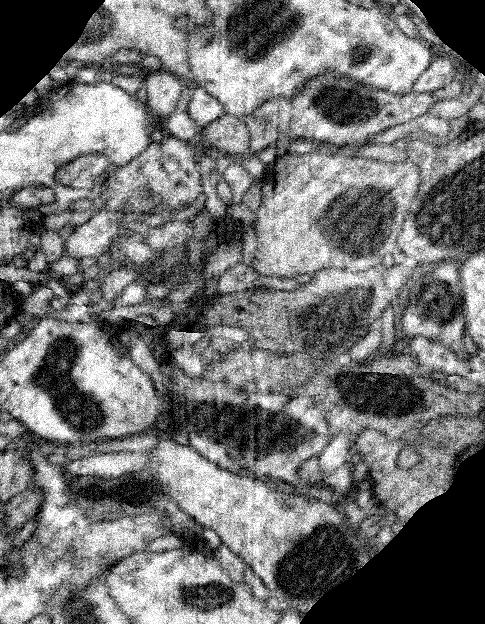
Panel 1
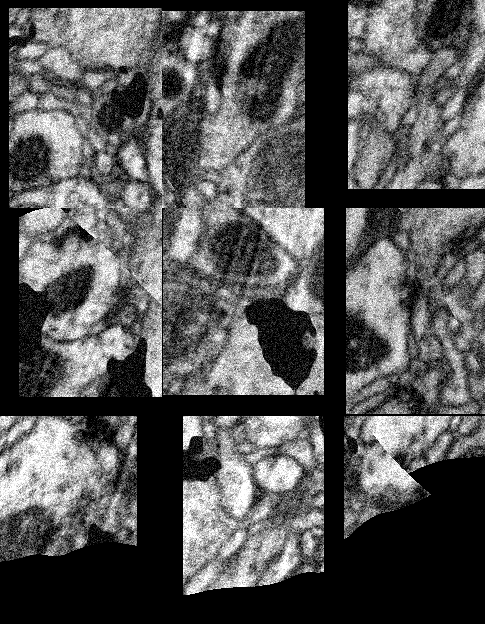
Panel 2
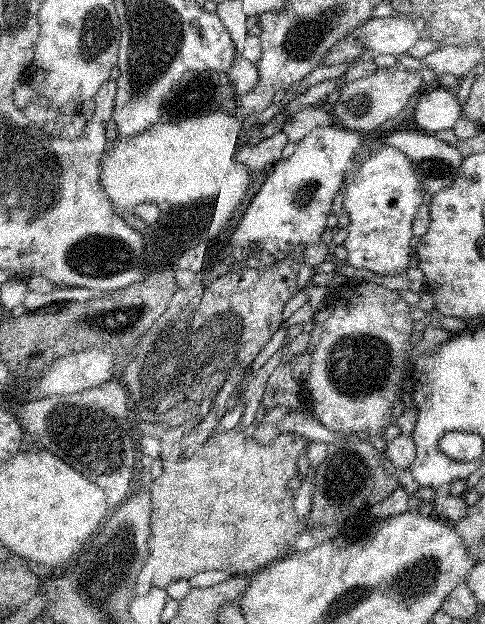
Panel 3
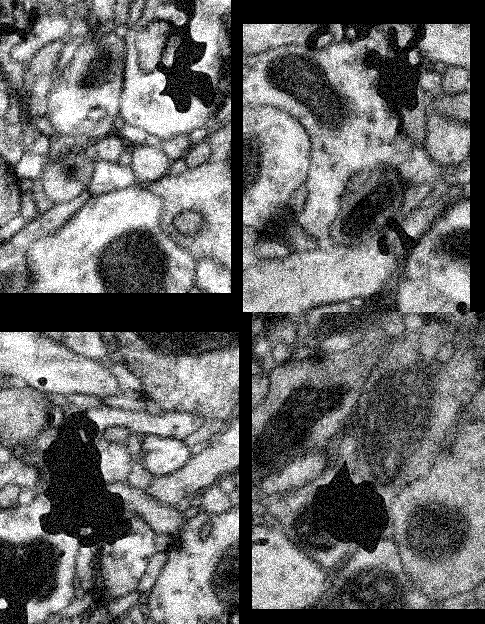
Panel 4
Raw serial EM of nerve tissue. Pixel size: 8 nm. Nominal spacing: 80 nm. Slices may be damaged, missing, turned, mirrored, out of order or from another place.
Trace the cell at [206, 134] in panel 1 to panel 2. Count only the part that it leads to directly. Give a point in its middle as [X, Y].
[113, 113]

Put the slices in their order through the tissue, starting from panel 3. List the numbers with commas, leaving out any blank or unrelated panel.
3, 2, 4, 1

